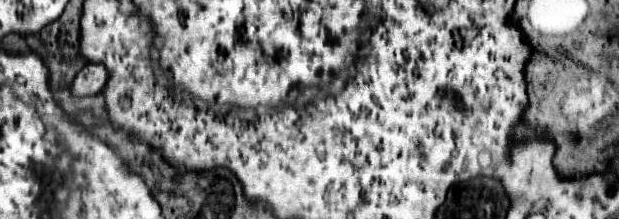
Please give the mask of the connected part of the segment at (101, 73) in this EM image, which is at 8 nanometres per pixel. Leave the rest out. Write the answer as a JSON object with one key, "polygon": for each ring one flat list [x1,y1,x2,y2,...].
{"polygon":[[85,64,83,70,75,76,71,84,71,96,81,98,81,96,95,96,103,90,107,80,107,70,103,64]]}

